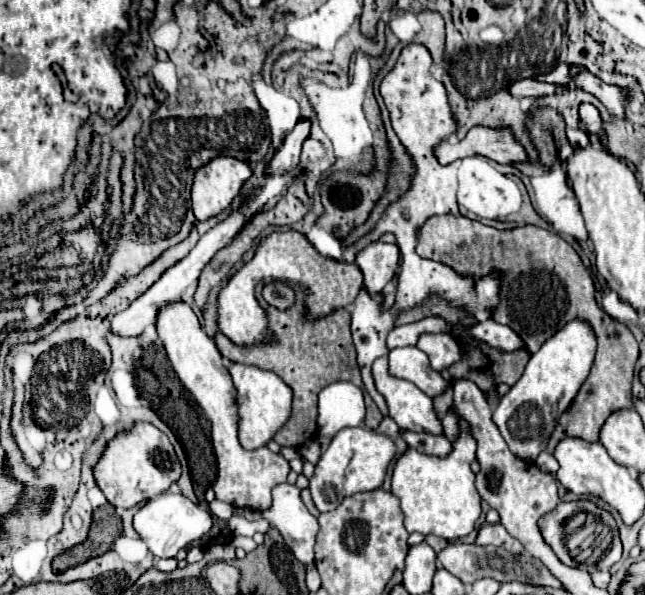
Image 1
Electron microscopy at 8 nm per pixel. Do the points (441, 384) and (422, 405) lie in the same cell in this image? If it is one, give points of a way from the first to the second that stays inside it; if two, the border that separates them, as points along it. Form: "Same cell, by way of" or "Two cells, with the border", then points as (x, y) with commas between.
Two cells, with the border (388, 356), (389, 373), (393, 377), (411, 381), (423, 393), (433, 398)

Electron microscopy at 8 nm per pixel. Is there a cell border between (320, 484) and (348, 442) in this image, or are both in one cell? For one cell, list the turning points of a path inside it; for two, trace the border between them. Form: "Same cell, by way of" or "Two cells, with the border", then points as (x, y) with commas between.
Same cell, by way of (319, 482)

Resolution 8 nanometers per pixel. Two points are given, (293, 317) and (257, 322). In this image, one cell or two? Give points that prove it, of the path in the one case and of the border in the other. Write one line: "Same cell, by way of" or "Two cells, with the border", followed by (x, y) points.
Two cells, with the border (220, 332), (233, 341), (235, 345), (252, 347), (261, 343), (270, 343), (274, 339), (274, 335), (269, 327), (267, 313)

